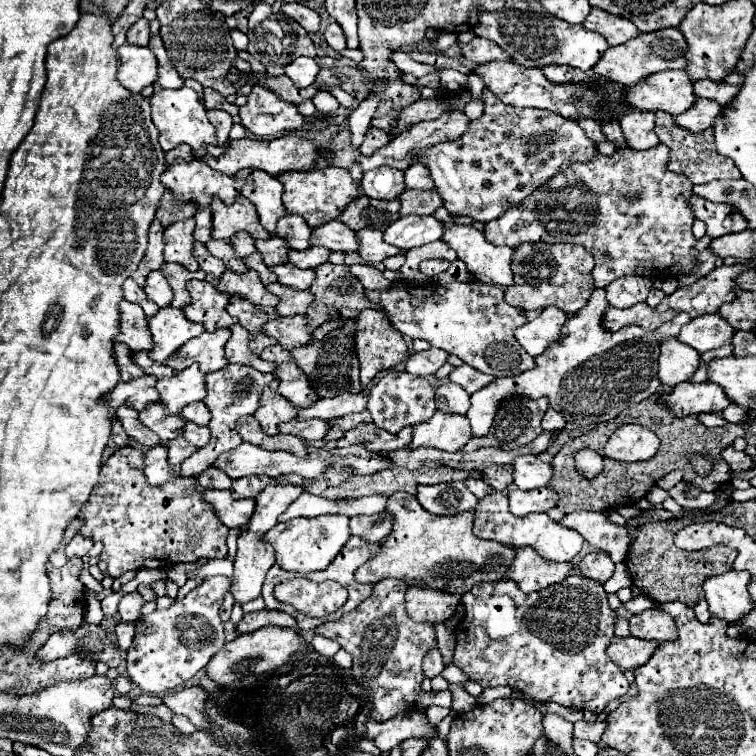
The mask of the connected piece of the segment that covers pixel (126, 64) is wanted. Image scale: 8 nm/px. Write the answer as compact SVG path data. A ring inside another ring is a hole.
M124 44L118 48L120 70L118 80L130 92L140 92L144 86L150 86L158 78L158 60L150 48L138 48Z

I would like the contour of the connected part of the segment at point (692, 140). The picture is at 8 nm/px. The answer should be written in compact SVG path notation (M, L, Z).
M656 112L656 128L654 128L654 132L660 138L660 142L670 148L668 170L688 176L694 184L708 184L712 180L722 180L722 178L742 178L742 174L734 166L734 162L716 152L712 128L706 128L706 130L696 132L696 134L684 132L684 128L676 128L672 124L672 116L668 116L666 112Z

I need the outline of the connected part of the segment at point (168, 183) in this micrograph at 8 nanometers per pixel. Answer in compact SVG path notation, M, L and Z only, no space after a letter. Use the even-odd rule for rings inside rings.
M174 160L160 176L160 182L164 184L164 188L168 188L174 196L176 202L180 204L186 204L186 202L192 202L196 204L196 208L208 208L210 202L214 200L214 196L218 196L220 200L224 200L224 204L232 204L234 198L240 194L240 188L244 184L248 184L248 180L236 180L234 176L226 176L222 172L216 172L212 170L206 162L202 160L192 160L192 162L186 162L186 160Z

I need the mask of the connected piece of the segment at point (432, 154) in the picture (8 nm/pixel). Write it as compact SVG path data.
M484 90L484 116L472 120L460 140L436 144L424 150L418 160L428 166L448 212L486 224L520 204L536 188L572 164L590 162L596 156L596 142L578 128L576 120L548 110L506 106L492 92Z

